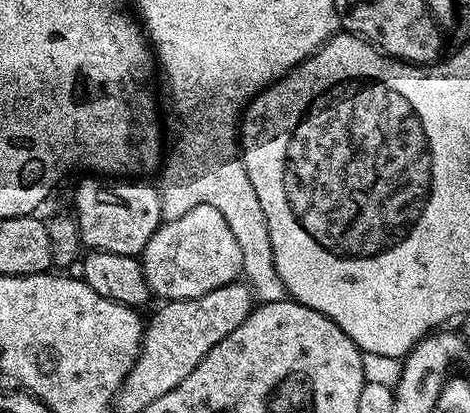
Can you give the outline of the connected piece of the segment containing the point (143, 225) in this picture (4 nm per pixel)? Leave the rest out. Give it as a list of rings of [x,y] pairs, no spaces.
[[[87,174],[87,177],[75,188],[75,208],[73,215],[79,223],[79,236],[83,239],[84,249],[109,254],[125,254],[138,257],[143,247],[153,238],[153,234],[164,223],[163,205],[159,189],[154,183],[146,184],[143,178],[104,178],[99,174]]]

